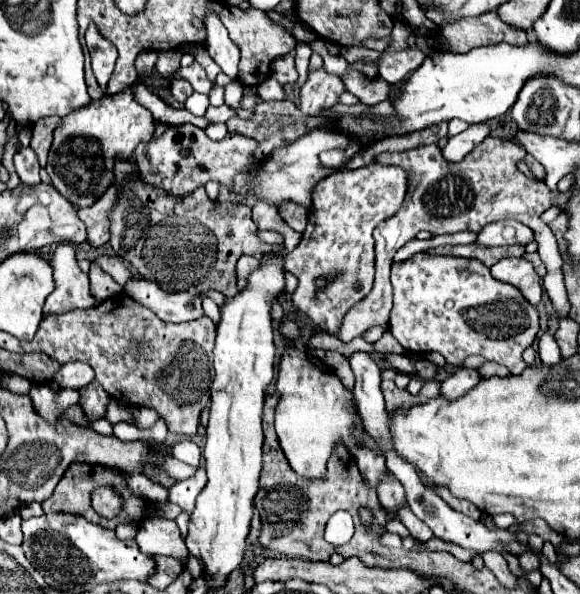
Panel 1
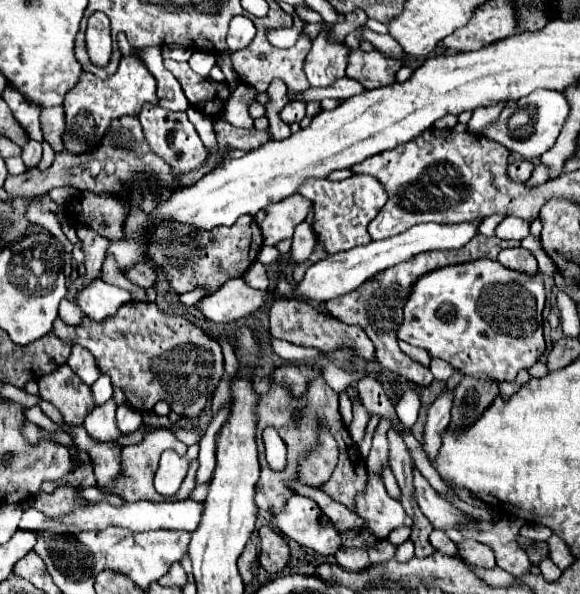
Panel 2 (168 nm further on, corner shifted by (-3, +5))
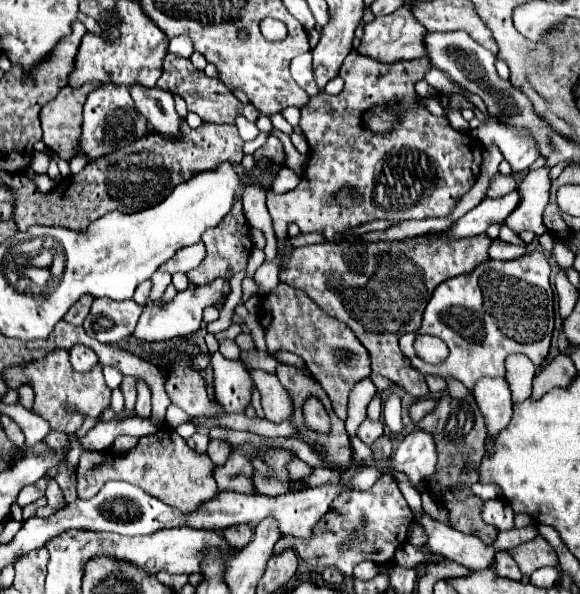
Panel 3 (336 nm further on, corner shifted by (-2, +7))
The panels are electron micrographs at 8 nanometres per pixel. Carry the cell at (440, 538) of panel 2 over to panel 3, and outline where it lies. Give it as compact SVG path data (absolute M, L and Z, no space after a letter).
M413 522L411 528L409 528L409 542L417 548L423 548L427 544L427 536L425 536L425 530L421 528L421 524Z

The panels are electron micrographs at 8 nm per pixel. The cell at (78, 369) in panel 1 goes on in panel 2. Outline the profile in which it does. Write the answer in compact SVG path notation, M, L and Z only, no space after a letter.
M74 346L72 348L72 356L68 358L68 366L80 376L82 382L86 382L88 386L92 386L98 376L98 362L94 362L94 356L88 350L82 350L82 346Z

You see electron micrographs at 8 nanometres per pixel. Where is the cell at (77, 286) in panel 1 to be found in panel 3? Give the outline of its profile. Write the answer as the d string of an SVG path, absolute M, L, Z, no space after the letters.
M95 298L83 328L91 338L97 338L99 342L117 344L133 334L141 312L143 306L135 304L135 300L115 302L109 298Z

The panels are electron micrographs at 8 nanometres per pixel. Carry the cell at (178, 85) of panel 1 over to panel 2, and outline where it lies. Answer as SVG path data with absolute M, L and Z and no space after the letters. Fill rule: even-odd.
M164 60L166 70L174 74L174 78L180 82L190 106L202 110L204 114L216 114L220 110L220 98L222 98L222 108L226 106L230 98L230 88L226 82L216 82L210 76L198 76L192 72L188 62L174 62L174 60ZM222 88L222 96L220 96ZM216 110L216 112L214 112Z

